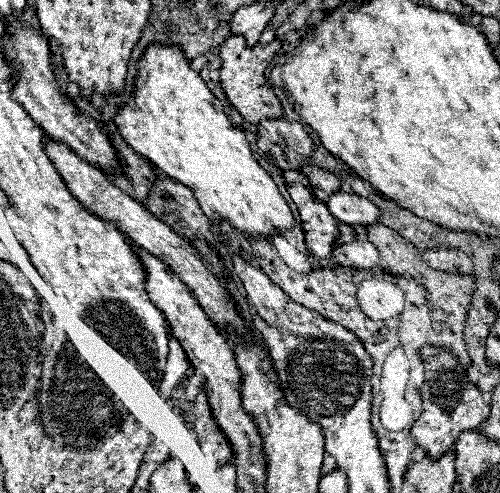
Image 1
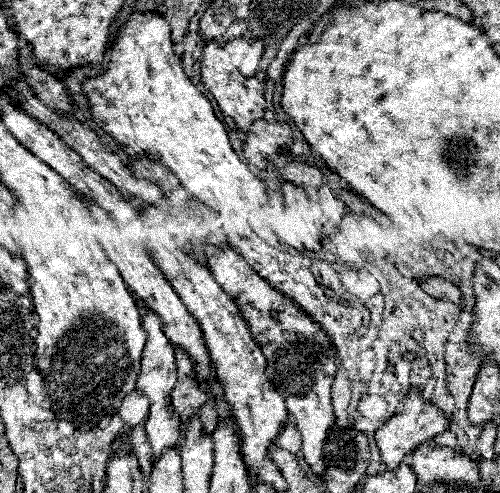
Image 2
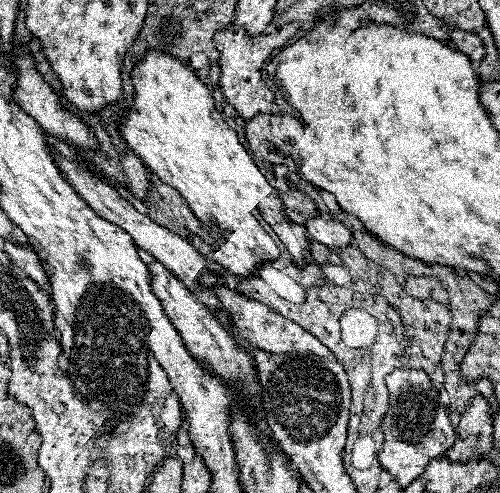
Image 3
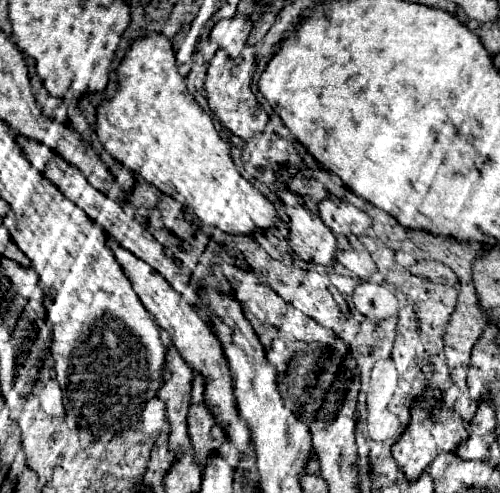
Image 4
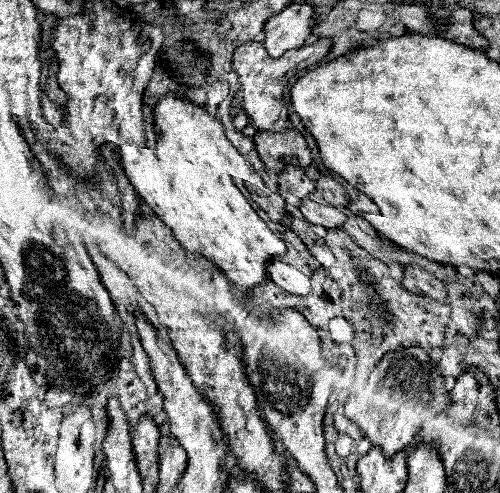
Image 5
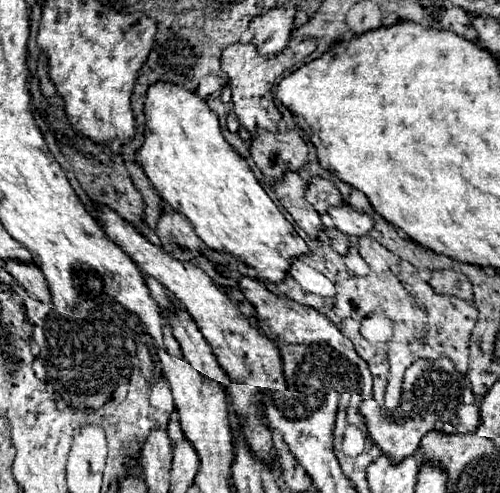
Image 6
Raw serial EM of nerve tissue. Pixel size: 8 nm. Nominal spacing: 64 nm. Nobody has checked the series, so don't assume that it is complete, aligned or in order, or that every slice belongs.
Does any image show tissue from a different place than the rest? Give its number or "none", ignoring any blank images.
none

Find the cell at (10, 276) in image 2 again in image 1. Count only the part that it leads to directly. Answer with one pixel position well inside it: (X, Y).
(17, 279)

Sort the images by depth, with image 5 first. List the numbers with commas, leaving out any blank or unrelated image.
5, 6, 3, 1, 4, 2

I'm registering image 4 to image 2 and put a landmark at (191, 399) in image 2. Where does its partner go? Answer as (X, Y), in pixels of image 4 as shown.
(210, 414)

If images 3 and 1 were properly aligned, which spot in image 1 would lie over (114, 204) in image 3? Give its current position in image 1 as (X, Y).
(117, 210)

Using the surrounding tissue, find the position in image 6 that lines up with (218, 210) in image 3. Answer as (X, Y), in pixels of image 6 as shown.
(225, 230)

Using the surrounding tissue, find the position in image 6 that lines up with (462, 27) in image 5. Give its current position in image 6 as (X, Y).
(454, 24)

